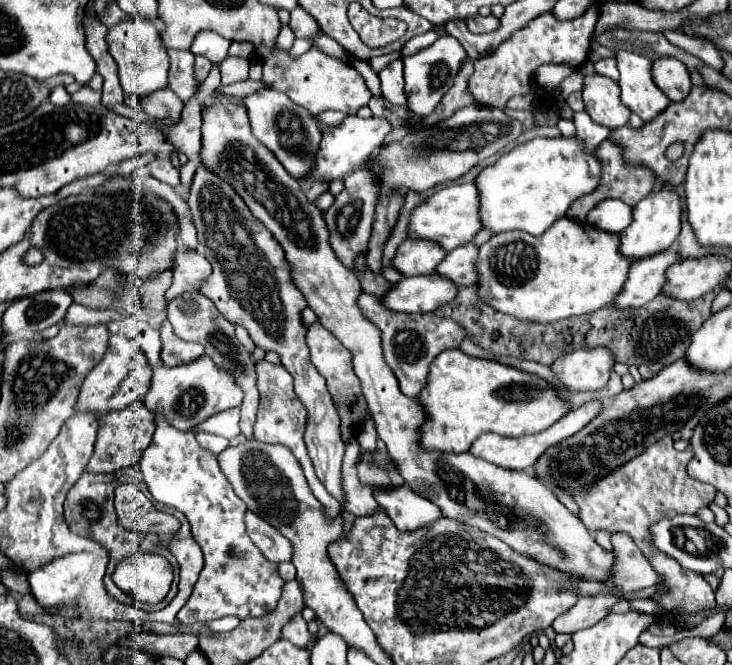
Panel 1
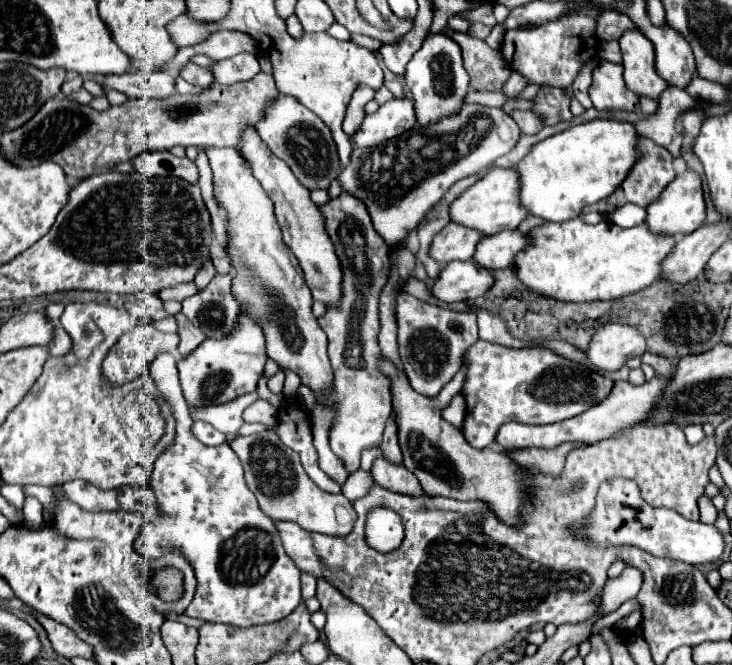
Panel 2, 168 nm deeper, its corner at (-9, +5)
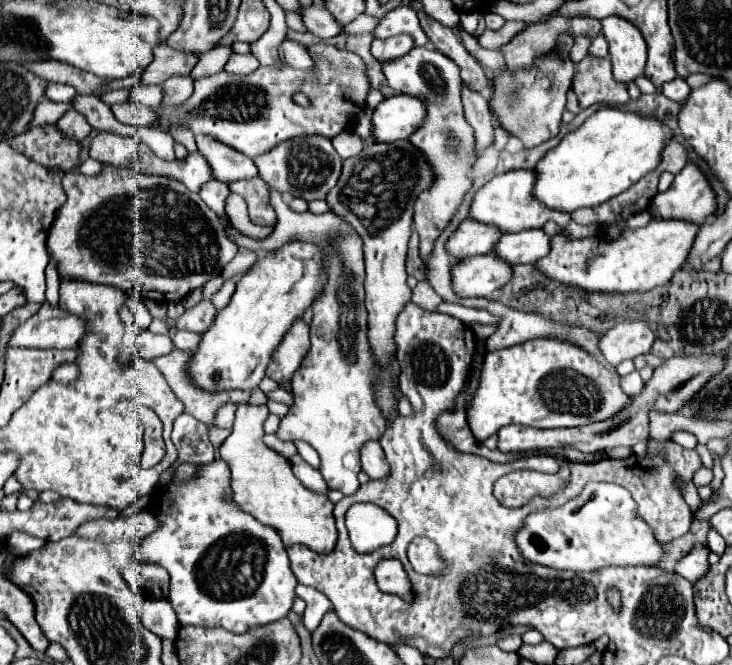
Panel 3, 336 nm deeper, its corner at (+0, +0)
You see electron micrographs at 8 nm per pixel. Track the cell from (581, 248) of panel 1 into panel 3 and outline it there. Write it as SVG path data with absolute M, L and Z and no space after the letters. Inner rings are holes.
M659 219L651 221L643 229L629 229L611 243L595 237L567 239L563 235L555 235L551 237L551 253L537 261L537 267L561 283L579 285L587 291L649 291L665 285L673 273L683 267L697 231L699 225L683 219Z

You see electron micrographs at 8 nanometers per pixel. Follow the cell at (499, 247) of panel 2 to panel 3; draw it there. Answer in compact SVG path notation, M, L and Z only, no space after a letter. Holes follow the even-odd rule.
M529 229L523 233L503 235L497 247L493 249L499 257L509 261L511 265L535 263L539 257L551 251L551 237L543 229Z

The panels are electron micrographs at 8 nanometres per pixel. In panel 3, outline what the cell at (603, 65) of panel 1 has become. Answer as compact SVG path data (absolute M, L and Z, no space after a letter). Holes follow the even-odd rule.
M599 33L599 35L593 39L593 45L591 45L589 53L595 55L595 57L607 57L607 55L609 55L609 53L607 53L607 39L603 37L603 33Z

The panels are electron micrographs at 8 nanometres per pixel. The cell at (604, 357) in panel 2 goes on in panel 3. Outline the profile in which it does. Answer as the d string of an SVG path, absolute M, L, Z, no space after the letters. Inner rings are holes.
M627 319L623 323L617 323L601 337L599 349L603 351L605 359L613 367L617 367L625 359L635 359L637 355L649 353L653 343L655 343L655 333L651 333L647 321Z

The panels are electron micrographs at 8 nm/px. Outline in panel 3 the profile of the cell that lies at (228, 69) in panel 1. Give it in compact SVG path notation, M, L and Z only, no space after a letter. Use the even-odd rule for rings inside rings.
M249 53L249 55L231 55L229 63L225 65L227 73L239 73L239 75L249 75L259 67L259 61Z

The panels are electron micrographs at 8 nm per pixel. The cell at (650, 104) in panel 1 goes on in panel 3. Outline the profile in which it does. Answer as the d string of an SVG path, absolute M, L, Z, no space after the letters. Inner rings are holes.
M619 15L601 19L605 39L609 43L609 55L613 63L613 75L617 81L635 81L643 75L647 61L647 43L641 31Z

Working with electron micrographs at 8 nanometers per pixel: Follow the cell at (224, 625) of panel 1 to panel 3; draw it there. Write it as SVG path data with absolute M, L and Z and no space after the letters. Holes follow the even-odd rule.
M145 599L143 609L141 609L141 619L143 625L151 629L161 639L175 639L179 631L179 621L177 615L171 607L169 601L159 601L159 599Z

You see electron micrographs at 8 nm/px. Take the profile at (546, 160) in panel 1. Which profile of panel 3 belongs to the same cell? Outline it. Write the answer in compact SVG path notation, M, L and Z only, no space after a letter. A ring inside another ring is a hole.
M603 107L579 129L567 133L561 143L539 161L533 195L547 207L569 213L579 207L591 207L583 203L601 205L627 191L643 175L655 169L661 161L661 151L671 137L673 131L655 117Z

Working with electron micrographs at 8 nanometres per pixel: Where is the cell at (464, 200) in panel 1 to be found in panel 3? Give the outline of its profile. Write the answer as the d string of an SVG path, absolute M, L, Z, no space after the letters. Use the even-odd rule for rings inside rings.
M519 169L519 171L501 173L475 193L475 199L471 205L471 217L477 221L483 221L483 223L493 223L503 233L517 233L523 229L543 227L547 221L567 225L571 221L569 213L559 213L557 209L547 209L539 199L533 197L533 187L535 187L535 169Z

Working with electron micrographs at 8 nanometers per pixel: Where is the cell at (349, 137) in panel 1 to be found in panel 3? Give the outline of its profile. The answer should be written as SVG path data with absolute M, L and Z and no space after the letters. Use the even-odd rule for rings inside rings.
M395 95L383 99L373 113L375 141L393 143L399 139L409 139L409 135L423 125L425 113L427 109L419 97Z

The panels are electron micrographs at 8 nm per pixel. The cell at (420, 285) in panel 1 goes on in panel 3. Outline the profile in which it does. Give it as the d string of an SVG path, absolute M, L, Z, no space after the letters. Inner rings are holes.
M487 253L457 261L451 275L459 297L491 297L513 277L513 269L505 259Z

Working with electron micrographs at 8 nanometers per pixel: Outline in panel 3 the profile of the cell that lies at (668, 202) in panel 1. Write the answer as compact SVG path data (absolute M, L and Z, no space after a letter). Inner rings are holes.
M693 163L677 173L669 191L659 193L649 207L651 215L667 219L687 219L693 223L703 223L705 217L713 215L715 211L715 191L701 169Z

